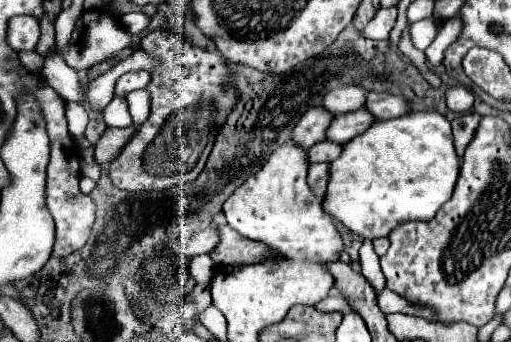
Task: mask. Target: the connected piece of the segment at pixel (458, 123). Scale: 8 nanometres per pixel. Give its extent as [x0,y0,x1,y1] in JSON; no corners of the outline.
[453,113,481,159]

